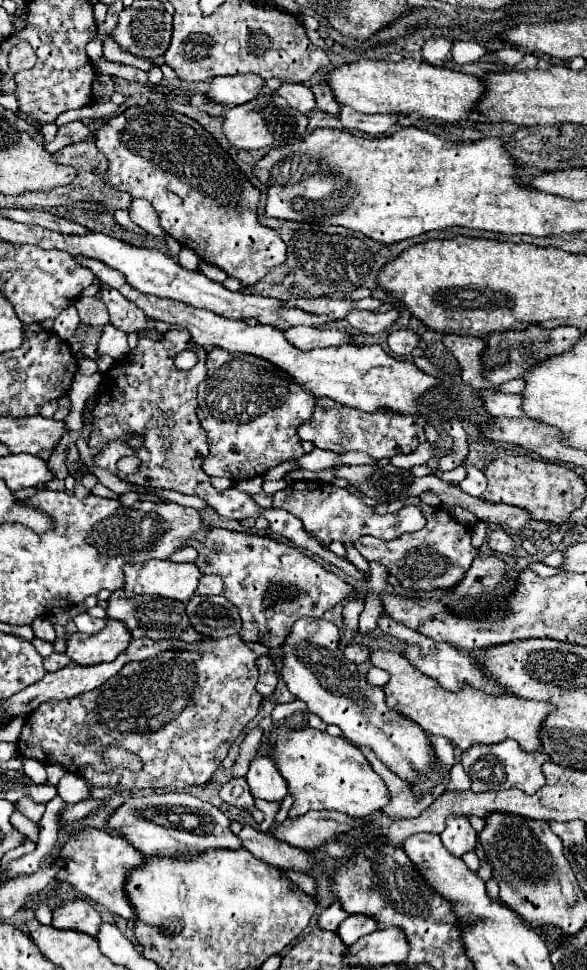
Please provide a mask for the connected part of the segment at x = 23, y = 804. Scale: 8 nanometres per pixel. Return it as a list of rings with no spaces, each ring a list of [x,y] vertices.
[[[19,800],[19,802],[17,802],[17,810],[19,810],[21,814],[25,814],[29,820],[39,822],[41,816],[43,816],[43,812],[45,812],[45,806],[43,806],[43,804],[35,804],[33,800]]]

